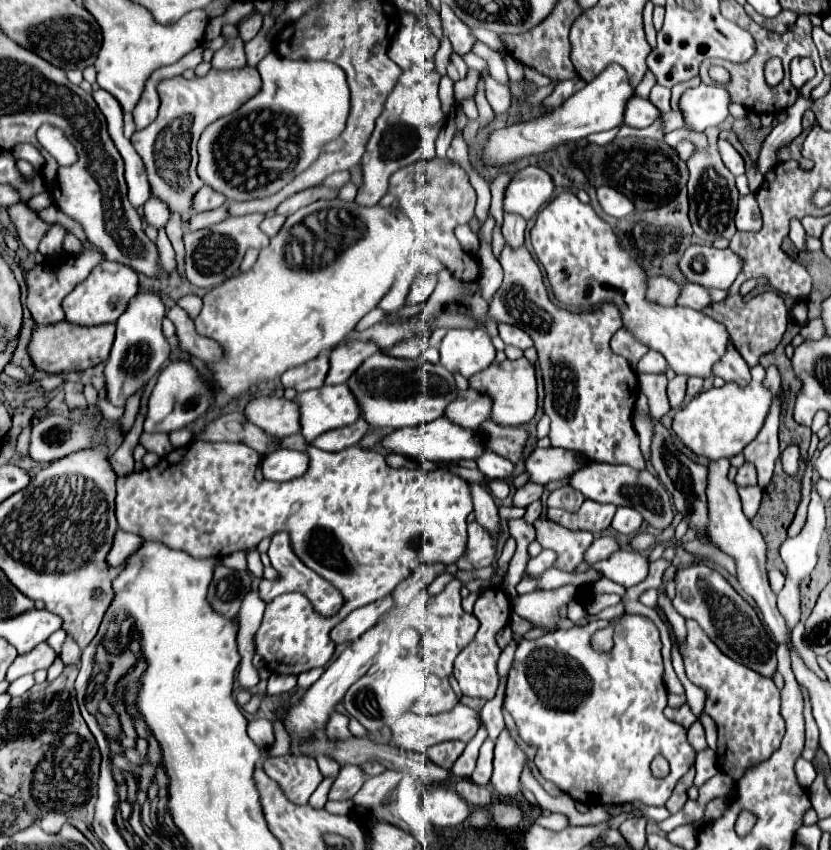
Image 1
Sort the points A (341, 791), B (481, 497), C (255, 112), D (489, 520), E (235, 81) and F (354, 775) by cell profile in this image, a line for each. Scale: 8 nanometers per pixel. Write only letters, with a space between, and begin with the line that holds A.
A F
B D
C
E

